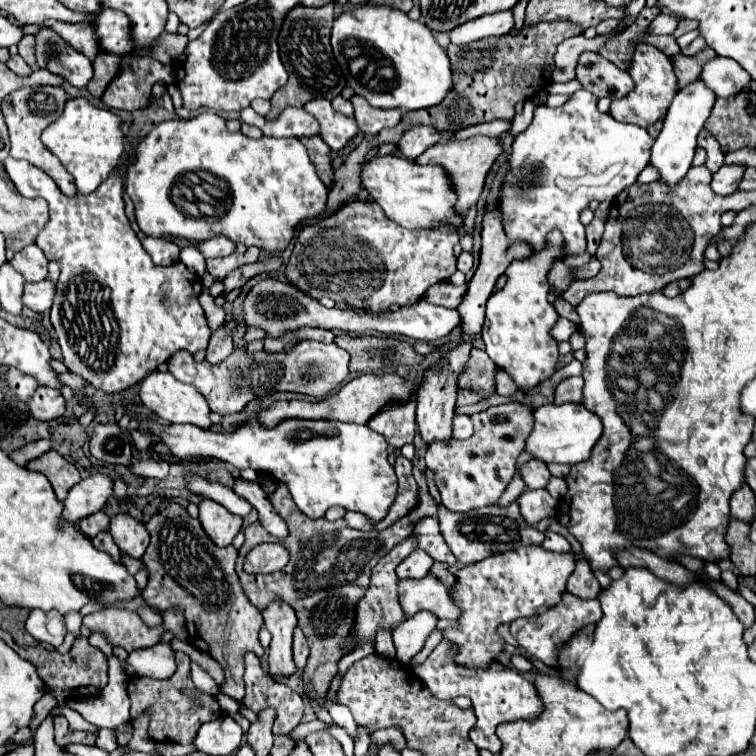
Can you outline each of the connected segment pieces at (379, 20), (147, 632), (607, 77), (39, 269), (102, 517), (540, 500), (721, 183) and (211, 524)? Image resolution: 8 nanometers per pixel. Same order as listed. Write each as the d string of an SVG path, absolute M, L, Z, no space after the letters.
M358 4L356 8L340 14L332 26L332 50L346 84L360 96L364 96L376 108L402 108L420 110L440 104L446 92L452 88L452 70L446 50L438 46L432 30L424 22L414 22L406 12L386 4Z
M122 608L92 612L84 616L84 626L90 632L102 632L112 646L122 646L126 652L158 644L164 632L164 628L148 628L136 612Z
M598 52L580 54L576 66L576 80L584 90L592 92L598 98L622 98L634 88L630 74L604 60Z
M30 244L16 252L8 264L12 264L12 268L16 268L26 282L40 282L48 276L48 260L36 244Z
M100 510L100 512L94 512L92 516L86 516L84 520L80 520L78 528L80 528L86 536L94 538L98 532L108 530L108 524L110 524L110 518Z
M526 488L520 498L518 498L518 504L520 504L520 512L524 516L524 520L528 520L530 526L536 526L542 518L548 518L548 516L554 516L556 514L556 506L558 506L558 500L554 500L548 490L530 490Z
M722 166L718 172L712 174L712 190L720 196L728 196L736 192L736 186L744 174L740 166Z
M202 500L198 506L200 506L202 528L214 540L214 544L218 544L218 546L232 544L234 536L242 528L242 518L228 512L224 506L220 506L218 502L212 502L212 500Z

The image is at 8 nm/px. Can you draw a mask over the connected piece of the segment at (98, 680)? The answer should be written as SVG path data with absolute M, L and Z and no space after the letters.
M84 636L76 638L74 646L70 648L68 654L58 654L58 652L50 652L44 650L42 646L30 646L30 648L14 648L20 658L32 662L40 674L40 678L44 680L46 688L50 688L56 694L56 700L60 700L60 704L68 698L70 690L84 690L88 694L96 694L100 692L108 683L108 663L106 656L88 644L88 640Z

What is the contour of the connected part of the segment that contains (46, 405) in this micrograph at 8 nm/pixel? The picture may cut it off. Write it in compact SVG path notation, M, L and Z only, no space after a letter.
M38 386L32 394L28 408L36 420L54 420L64 414L64 398L60 390Z

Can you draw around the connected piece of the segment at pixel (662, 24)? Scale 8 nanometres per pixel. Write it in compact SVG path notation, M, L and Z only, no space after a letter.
M660 14L652 20L648 34L674 34L674 30L678 28L678 20L672 14Z

